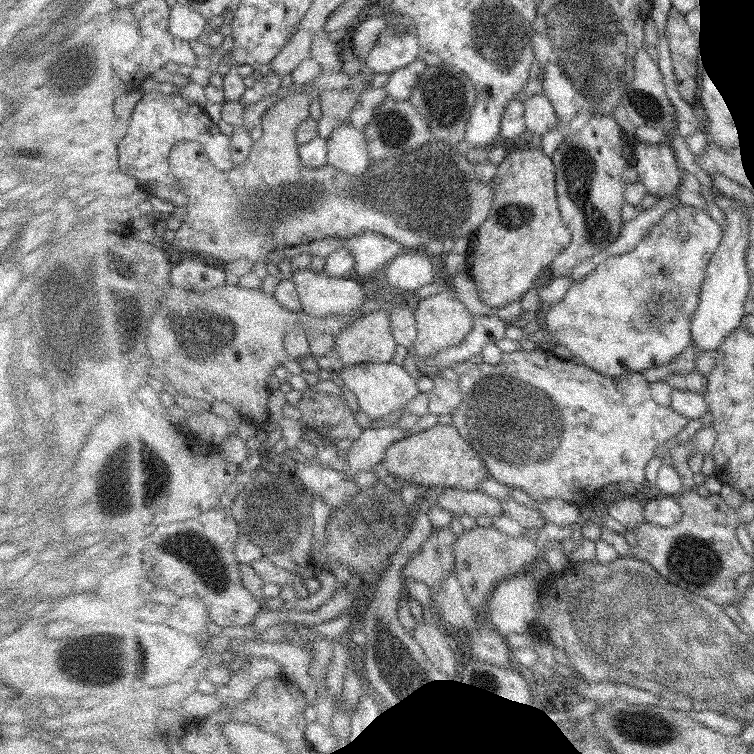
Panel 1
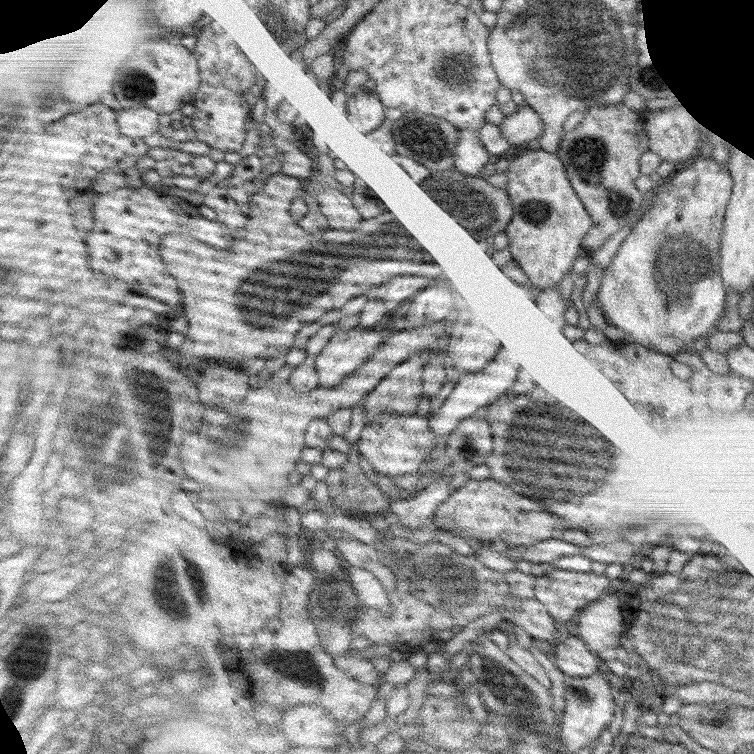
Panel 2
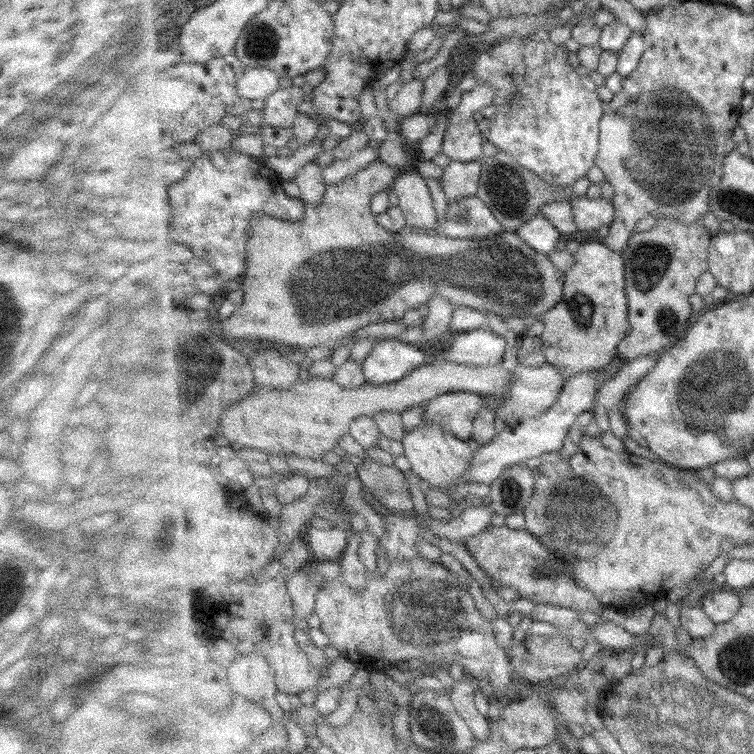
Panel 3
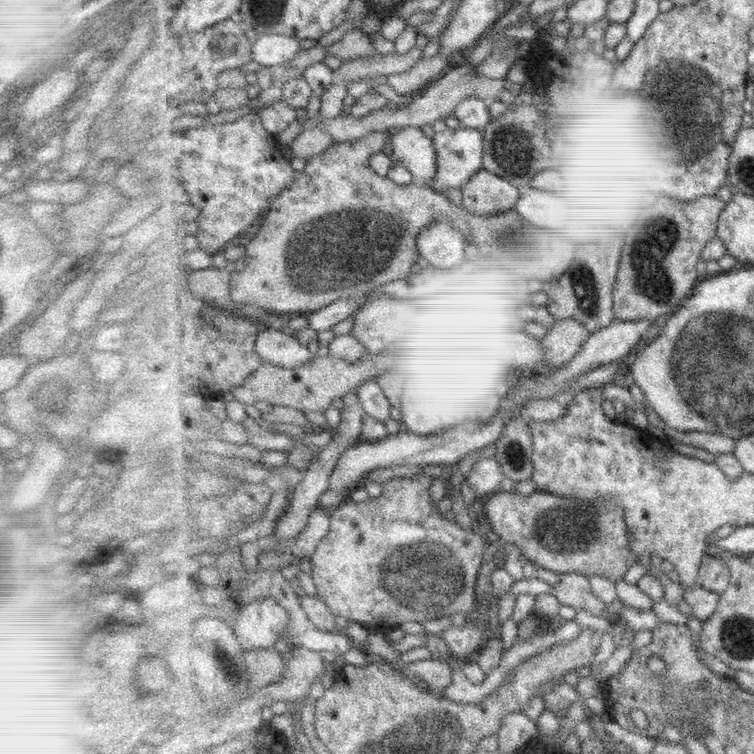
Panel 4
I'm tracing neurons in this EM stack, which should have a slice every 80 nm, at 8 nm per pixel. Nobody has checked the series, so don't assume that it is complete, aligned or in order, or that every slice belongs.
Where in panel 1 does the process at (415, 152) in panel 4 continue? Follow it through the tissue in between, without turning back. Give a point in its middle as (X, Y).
(348, 152)

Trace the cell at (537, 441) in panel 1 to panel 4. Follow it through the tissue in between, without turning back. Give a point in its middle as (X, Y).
(672, 502)

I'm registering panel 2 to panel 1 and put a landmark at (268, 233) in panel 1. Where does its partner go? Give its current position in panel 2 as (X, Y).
(288, 313)

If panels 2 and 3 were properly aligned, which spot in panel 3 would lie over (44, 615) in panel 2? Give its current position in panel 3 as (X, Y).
(32, 546)

